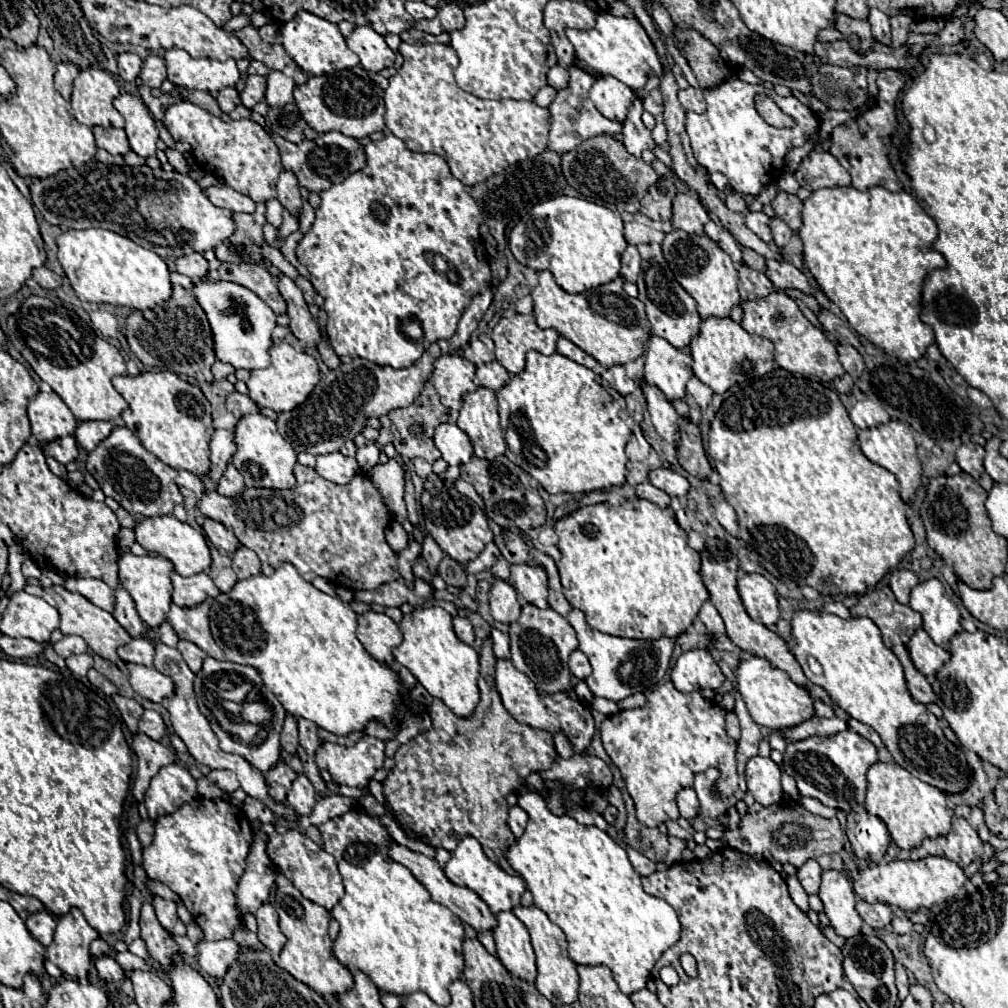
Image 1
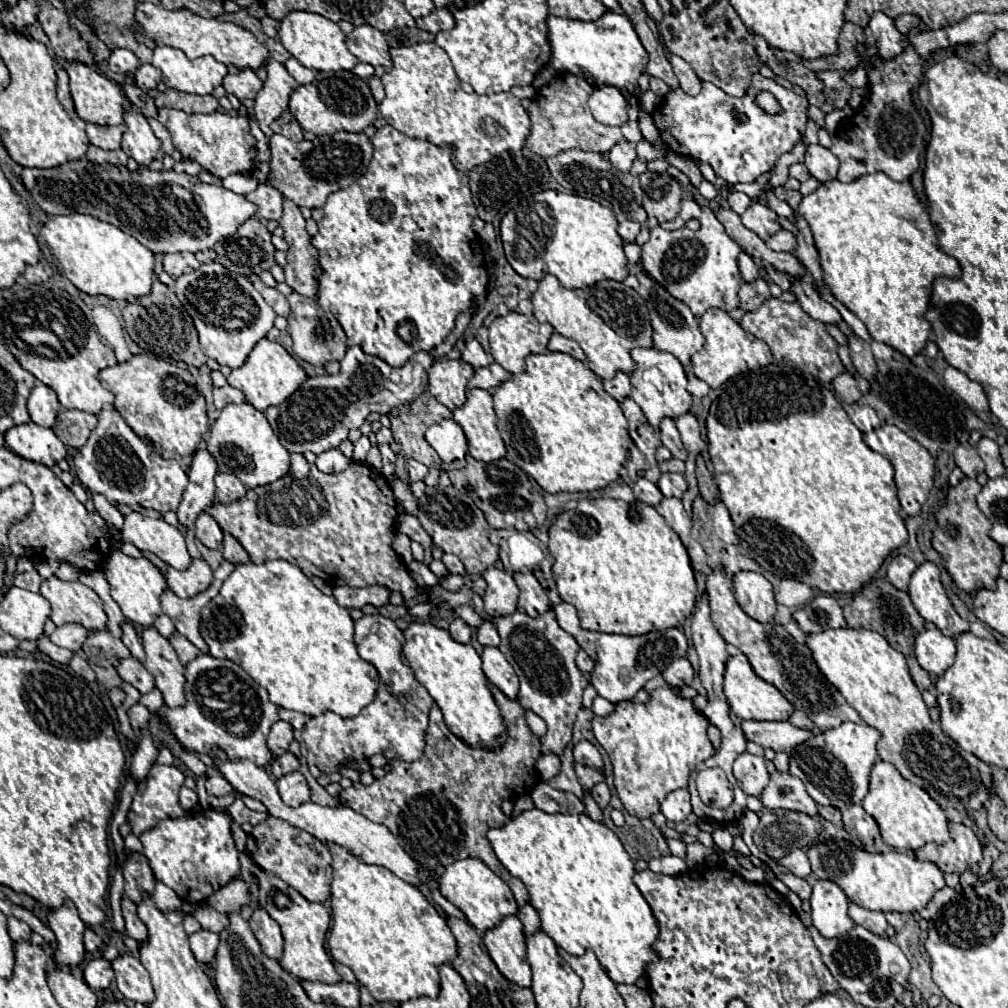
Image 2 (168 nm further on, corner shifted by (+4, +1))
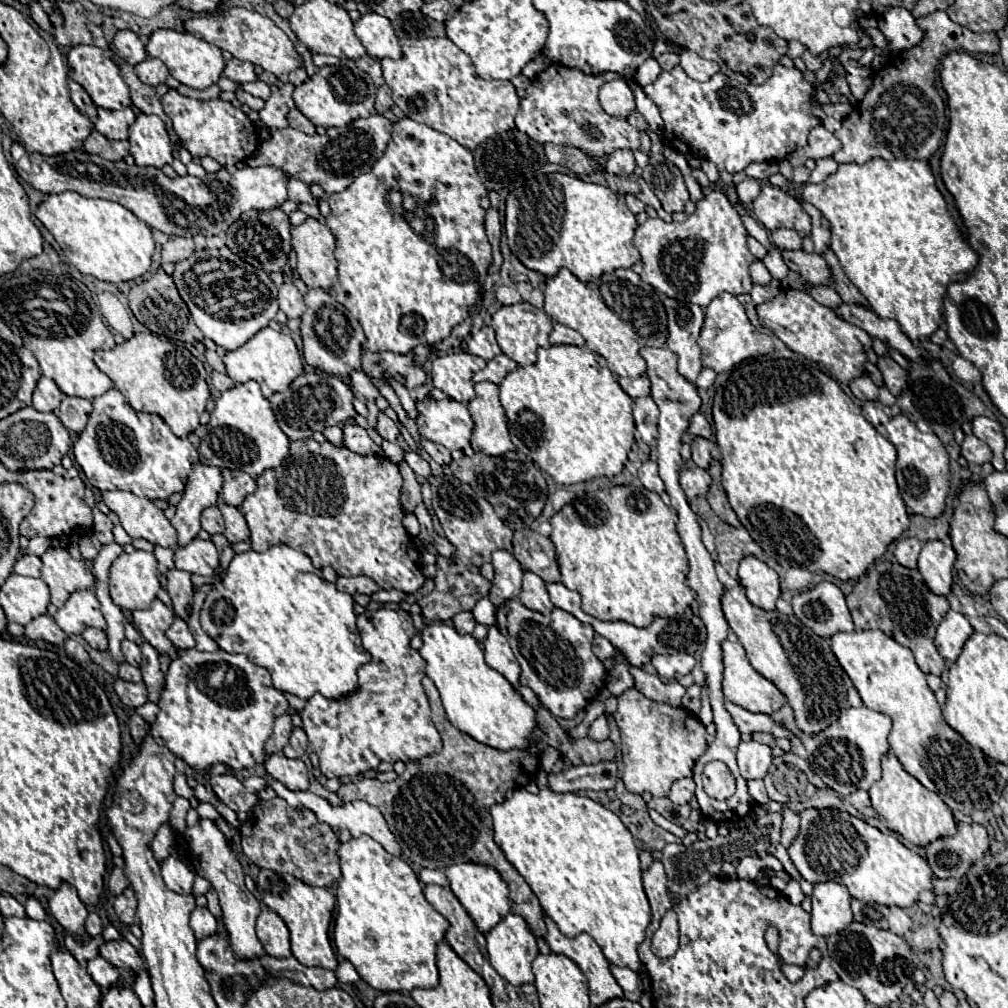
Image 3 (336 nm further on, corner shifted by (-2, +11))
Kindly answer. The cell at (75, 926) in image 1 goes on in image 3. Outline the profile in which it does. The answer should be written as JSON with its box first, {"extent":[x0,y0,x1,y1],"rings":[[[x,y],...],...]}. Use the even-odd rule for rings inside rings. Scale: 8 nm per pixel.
{"extent":[50,883,86,935],"rings":[[[62,883],[54,895],[50,897],[50,913],[54,915],[54,919],[66,929],[70,931],[72,935],[86,935],[86,929],[84,929],[84,921],[86,921],[86,907],[84,903],[78,899],[78,893],[72,885],[68,883]]]}

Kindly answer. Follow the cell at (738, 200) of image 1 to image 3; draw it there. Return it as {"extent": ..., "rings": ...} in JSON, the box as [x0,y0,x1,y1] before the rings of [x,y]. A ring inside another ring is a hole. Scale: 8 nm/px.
{"extent":[736,177,760,205],"rings":[[[746,177],[742,183],[736,185],[736,191],[738,191],[738,197],[744,205],[750,205],[754,201],[754,197],[758,197],[760,193],[760,183],[752,177]]]}

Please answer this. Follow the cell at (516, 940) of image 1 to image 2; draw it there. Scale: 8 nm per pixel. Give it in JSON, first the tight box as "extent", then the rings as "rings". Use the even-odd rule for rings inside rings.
{"extent":[484,915,530,987],"rings":[[[516,915],[504,917],[496,927],[484,933],[484,945],[500,973],[520,985],[530,987],[530,965],[526,963],[526,943],[522,923]]]}

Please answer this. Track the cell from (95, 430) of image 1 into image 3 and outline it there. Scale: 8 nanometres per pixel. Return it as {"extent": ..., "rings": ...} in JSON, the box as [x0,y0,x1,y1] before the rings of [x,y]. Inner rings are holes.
{"extent":[58,397,92,433],"rings":[[[64,397],[58,409],[58,417],[66,429],[74,433],[82,433],[84,425],[88,423],[88,415],[92,411],[92,403],[82,397]]]}

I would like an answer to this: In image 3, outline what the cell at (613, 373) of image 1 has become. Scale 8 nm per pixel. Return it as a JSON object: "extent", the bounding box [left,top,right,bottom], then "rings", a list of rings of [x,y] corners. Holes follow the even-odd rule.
{"extent":[618,375,650,399],"rings":[[[642,375],[642,377],[638,377],[638,379],[618,377],[618,383],[620,383],[620,387],[622,387],[622,389],[632,397],[632,399],[650,395],[650,381],[648,381],[646,375]]]}

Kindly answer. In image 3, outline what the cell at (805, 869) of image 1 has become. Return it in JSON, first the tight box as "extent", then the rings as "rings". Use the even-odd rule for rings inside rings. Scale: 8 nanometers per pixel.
{"extent":[782,805,800,847],"rings":[[[782,805],[782,845],[788,847],[792,837],[796,837],[798,833],[798,825],[800,825],[800,817],[796,811],[792,811],[790,807]]]}

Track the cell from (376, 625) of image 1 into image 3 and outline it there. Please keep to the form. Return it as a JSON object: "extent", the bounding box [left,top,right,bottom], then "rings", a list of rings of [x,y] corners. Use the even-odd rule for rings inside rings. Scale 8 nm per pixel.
{"extent":[300,609,442,779],"rings":[[[378,609],[378,611],[364,611],[358,617],[358,631],[362,637],[364,649],[372,655],[370,663],[358,669],[358,687],[354,693],[344,695],[340,699],[326,699],[320,693],[314,693],[306,707],[300,711],[302,729],[308,735],[310,749],[320,759],[320,771],[326,779],[342,779],[342,777],[356,777],[368,769],[376,769],[378,763],[410,763],[418,761],[426,755],[434,755],[442,749],[442,739],[430,719],[430,705],[428,697],[422,689],[422,677],[426,669],[426,661],[422,655],[410,647],[410,639],[416,635],[412,625],[410,613],[396,609]]]}

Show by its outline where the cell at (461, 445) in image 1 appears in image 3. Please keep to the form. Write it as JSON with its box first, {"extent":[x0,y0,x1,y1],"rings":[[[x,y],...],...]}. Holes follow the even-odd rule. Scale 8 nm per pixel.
{"extent":[416,399,474,455],"rings":[[[422,399],[416,401],[416,411],[420,437],[444,445],[448,451],[460,449],[466,455],[474,455],[470,447],[474,421],[464,403],[454,399]]]}

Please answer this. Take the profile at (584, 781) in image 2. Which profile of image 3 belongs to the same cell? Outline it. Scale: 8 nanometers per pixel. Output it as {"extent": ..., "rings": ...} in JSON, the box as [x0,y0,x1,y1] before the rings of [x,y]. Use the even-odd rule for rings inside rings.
{"extent":[338,677,616,939],"rings":[[[428,677],[422,679],[422,685],[430,701],[432,721],[444,741],[444,749],[438,755],[428,755],[428,757],[408,763],[406,771],[390,783],[380,783],[378,779],[362,779],[358,783],[340,785],[338,797],[342,799],[342,803],[366,801],[374,805],[376,809],[380,809],[380,813],[384,815],[388,823],[388,829],[404,845],[400,847],[402,855],[412,865],[426,867],[426,869],[446,869],[456,863],[472,861],[472,863],[494,867],[510,889],[508,897],[510,897],[512,913],[524,917],[530,933],[542,939],[546,937],[546,925],[542,921],[542,907],[536,895],[532,893],[532,889],[528,887],[528,883],[524,881],[524,877],[520,877],[520,873],[506,861],[504,853],[494,843],[490,807],[494,803],[504,801],[508,789],[526,787],[530,781],[536,779],[538,769],[540,769],[540,753],[546,745],[558,749],[572,765],[594,765],[600,761],[612,761],[616,755],[616,747],[610,739],[592,741],[590,737],[582,737],[582,739],[570,737],[556,723],[550,711],[542,707],[538,697],[528,687],[516,687],[516,691],[524,697],[524,701],[528,701],[538,711],[536,737],[540,737],[540,741],[536,743],[536,747],[528,751],[492,749],[492,747],[486,747],[474,741],[470,735],[458,731],[454,725],[450,725],[444,713],[444,707],[440,703],[436,685]],[[440,817],[444,819],[446,825],[440,825]]]}

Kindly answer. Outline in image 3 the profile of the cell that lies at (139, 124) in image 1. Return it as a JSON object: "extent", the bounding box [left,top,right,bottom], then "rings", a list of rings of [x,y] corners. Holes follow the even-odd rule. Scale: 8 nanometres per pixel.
{"extent":[130,111,172,169],"rings":[[[136,111],[138,119],[130,129],[130,155],[134,157],[138,167],[156,167],[162,169],[164,165],[170,165],[172,145],[168,139],[168,133],[164,129],[164,123],[156,115],[146,115]]]}

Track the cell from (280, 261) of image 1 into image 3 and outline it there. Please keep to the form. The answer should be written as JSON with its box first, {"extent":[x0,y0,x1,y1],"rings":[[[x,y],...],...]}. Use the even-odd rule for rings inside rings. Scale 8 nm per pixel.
{"extent":[292,217,338,291],"rings":[[[312,217],[292,229],[292,249],[298,257],[298,275],[308,289],[330,291],[338,281],[334,247],[334,235],[326,225]]]}

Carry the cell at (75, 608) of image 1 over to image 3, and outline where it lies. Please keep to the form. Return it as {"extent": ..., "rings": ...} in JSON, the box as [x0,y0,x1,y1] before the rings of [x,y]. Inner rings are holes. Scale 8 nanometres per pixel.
{"extent":[40,547,94,607],"rings":[[[48,547],[40,559],[40,579],[50,587],[56,607],[64,605],[72,591],[94,587],[94,575],[88,561],[72,559],[66,547]]]}

